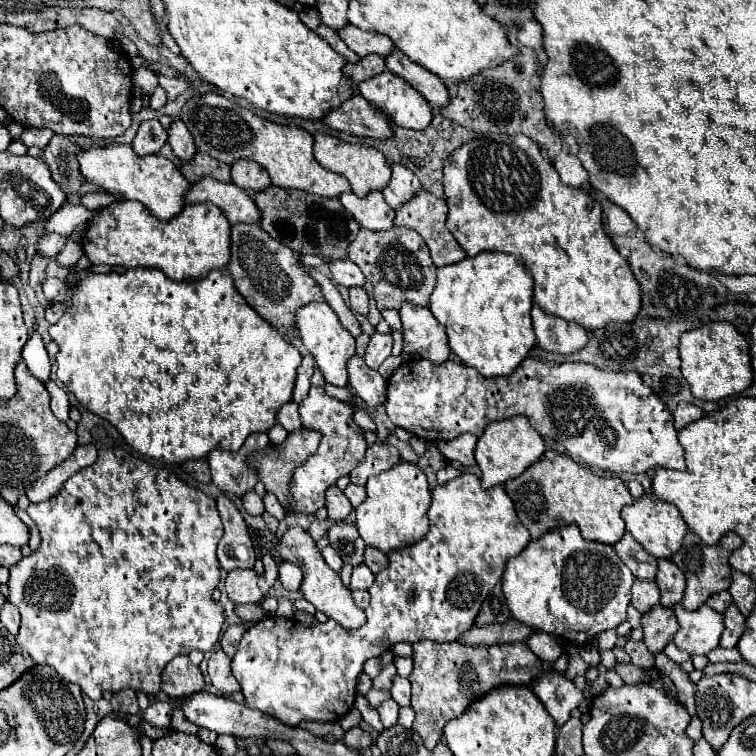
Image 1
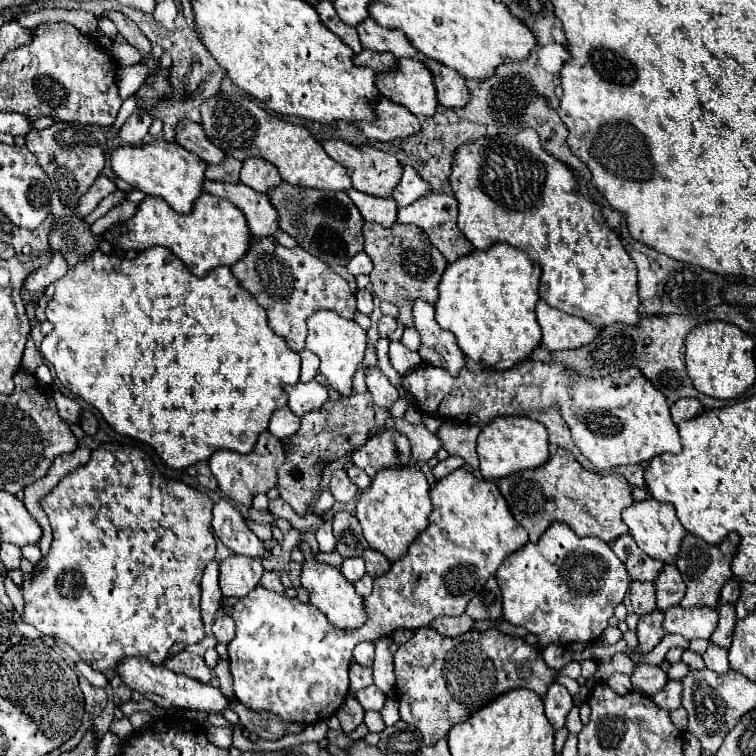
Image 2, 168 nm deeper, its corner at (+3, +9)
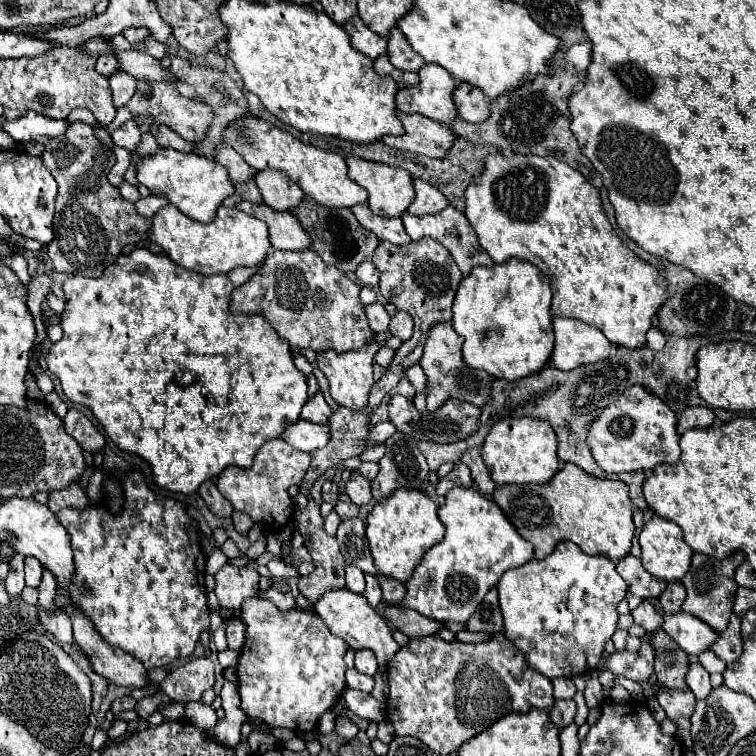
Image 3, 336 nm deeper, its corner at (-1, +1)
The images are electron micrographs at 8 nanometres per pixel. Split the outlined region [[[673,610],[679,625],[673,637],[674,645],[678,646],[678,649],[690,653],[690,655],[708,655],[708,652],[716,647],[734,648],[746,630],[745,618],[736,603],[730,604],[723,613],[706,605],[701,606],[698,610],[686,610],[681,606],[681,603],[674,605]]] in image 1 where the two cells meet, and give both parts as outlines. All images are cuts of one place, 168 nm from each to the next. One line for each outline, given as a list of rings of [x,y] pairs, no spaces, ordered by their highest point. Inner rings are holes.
[[[681,603],[674,605],[673,610],[679,625],[673,642],[678,649],[690,655],[708,655],[710,650],[719,647],[725,628],[723,613],[706,605],[698,610],[686,610]]]
[[[736,603],[730,604],[723,616],[725,628],[720,636],[719,647],[731,649],[738,644],[740,636],[746,630],[745,618]]]

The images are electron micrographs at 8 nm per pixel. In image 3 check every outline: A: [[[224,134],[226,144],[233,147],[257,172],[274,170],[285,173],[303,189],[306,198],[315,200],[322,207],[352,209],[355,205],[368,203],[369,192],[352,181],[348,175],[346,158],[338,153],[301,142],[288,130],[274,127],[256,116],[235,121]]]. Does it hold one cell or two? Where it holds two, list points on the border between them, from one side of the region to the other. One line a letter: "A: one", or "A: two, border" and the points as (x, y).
A: one

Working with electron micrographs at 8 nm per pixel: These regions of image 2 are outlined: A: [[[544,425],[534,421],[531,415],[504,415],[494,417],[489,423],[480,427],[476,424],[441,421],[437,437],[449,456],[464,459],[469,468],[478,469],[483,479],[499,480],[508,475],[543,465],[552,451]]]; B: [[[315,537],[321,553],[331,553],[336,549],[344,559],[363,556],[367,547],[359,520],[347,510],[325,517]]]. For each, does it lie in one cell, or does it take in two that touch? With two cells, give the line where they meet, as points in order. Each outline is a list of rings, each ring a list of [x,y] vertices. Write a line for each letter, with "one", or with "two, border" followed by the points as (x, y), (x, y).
A: two, border (481, 427), (475, 440), (479, 467)
B: two, border (330, 516), (331, 530), (336, 548)

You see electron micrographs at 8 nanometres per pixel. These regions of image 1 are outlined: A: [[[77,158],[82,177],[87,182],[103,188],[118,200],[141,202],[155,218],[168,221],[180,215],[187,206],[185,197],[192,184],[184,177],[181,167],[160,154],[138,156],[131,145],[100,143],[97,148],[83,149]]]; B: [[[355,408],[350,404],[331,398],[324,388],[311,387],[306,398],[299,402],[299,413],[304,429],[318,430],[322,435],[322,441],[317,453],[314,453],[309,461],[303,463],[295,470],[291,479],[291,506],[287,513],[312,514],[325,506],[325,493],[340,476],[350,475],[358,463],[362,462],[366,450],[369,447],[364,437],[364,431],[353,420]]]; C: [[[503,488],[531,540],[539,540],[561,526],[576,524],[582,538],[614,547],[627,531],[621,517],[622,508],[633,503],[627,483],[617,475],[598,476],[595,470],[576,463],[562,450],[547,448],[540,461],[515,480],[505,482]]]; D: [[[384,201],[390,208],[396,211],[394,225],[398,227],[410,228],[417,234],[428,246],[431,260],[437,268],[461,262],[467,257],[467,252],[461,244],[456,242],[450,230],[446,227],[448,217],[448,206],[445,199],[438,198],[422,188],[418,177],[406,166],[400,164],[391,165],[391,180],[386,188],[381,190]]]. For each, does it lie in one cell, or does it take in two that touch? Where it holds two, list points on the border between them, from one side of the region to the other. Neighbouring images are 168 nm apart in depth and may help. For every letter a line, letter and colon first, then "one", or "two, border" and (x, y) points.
A: one
B: one
C: one
D: two, border (423, 189), (409, 199), (396, 211)

